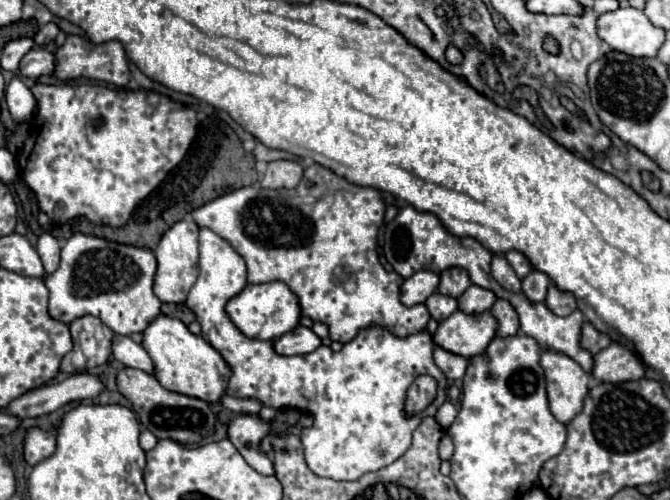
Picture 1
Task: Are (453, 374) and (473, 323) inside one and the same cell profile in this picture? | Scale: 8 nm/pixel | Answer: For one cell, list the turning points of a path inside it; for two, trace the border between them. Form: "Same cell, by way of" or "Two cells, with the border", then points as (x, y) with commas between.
Two cells, with the border (435, 345), (445, 348), (446, 350), (448, 350), (448, 352), (453, 352), (454, 354), (459, 354), (460, 356), (464, 356), (464, 358), (469, 359)

